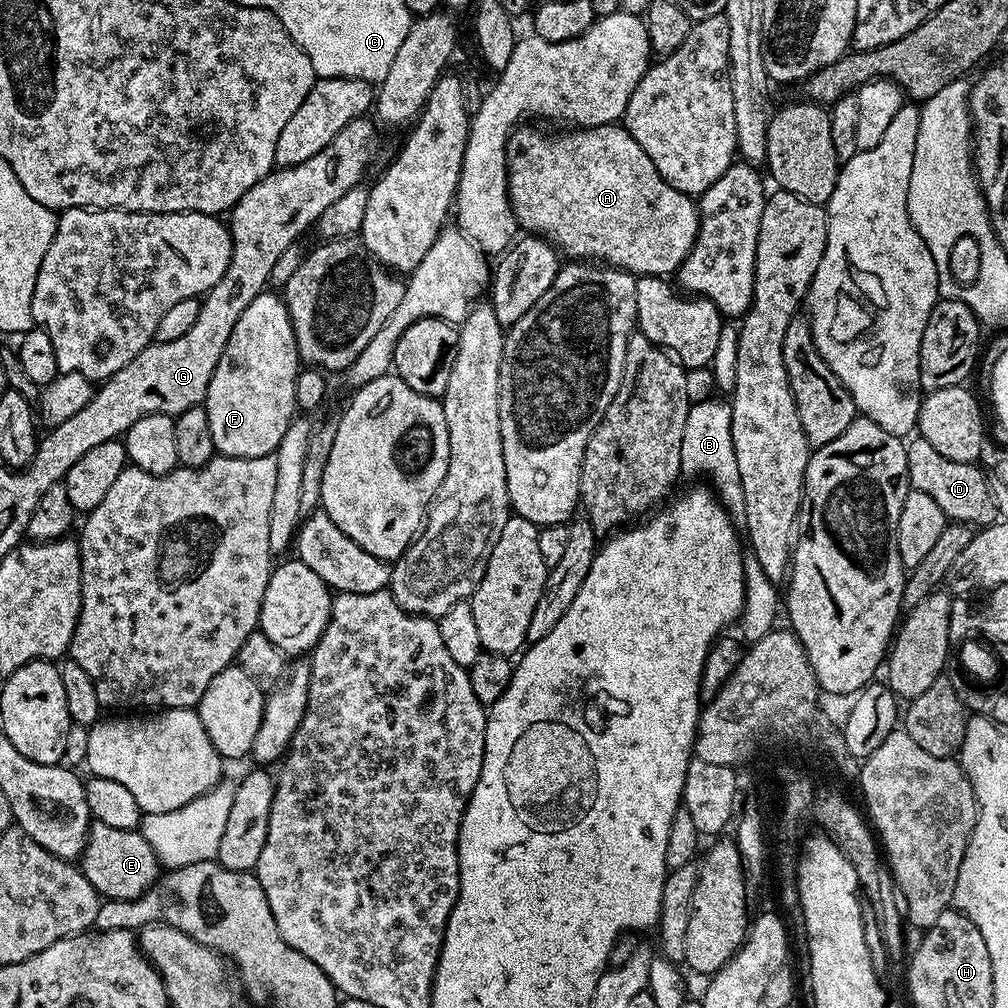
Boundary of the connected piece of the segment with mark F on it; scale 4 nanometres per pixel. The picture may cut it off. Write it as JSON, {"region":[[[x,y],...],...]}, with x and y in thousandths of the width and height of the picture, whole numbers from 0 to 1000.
{"region":[[[270,288],[257,290],[252,300],[248,300],[248,304],[240,308],[240,315],[232,319],[232,327],[228,327],[228,339],[224,339],[220,355],[216,355],[216,363],[202,392],[201,404],[204,415],[208,415],[208,432],[212,435],[212,442],[217,451],[228,454],[260,454],[273,449],[274,443],[280,438],[280,431],[284,431],[296,409],[292,379],[299,364],[292,323],[286,305],[282,303],[281,293]]]}

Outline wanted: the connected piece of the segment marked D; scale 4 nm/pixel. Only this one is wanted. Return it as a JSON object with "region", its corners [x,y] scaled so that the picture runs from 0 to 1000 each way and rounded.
{"region":[[[916,435],[902,436],[899,443],[902,481],[910,488],[923,490],[923,494],[927,494],[931,502],[935,502],[941,517],[965,522],[989,519],[990,509],[984,480],[976,473],[971,459],[946,458],[938,454],[938,450],[931,450],[931,446],[927,446],[927,442],[923,442],[923,438],[919,438]]]}

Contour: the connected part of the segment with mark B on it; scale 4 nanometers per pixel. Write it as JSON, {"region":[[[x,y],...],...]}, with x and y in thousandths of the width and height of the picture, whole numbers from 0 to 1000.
{"region":[[[707,395],[690,401],[686,400],[683,404],[680,430],[677,433],[675,467],[680,473],[698,468],[707,480],[705,483],[711,495],[723,511],[734,514],[739,508],[739,494],[733,473],[732,456],[728,449],[726,419],[726,403],[719,396],[716,398]]]}

